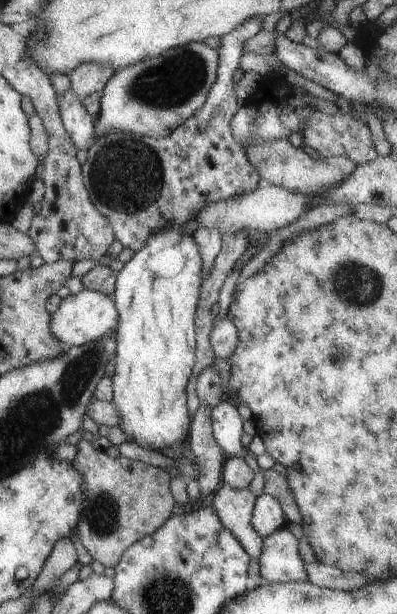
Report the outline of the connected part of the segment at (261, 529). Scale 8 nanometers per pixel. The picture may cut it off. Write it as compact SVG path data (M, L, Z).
M263 493L256 498L255 506L252 512L252 523L255 532L265 538L277 529L287 524L286 516L283 514L283 506Z

